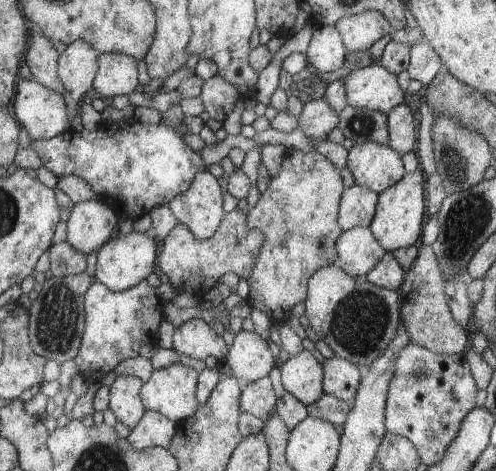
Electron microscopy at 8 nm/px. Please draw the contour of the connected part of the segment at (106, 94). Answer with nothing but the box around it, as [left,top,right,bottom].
[93,53,140,102]

